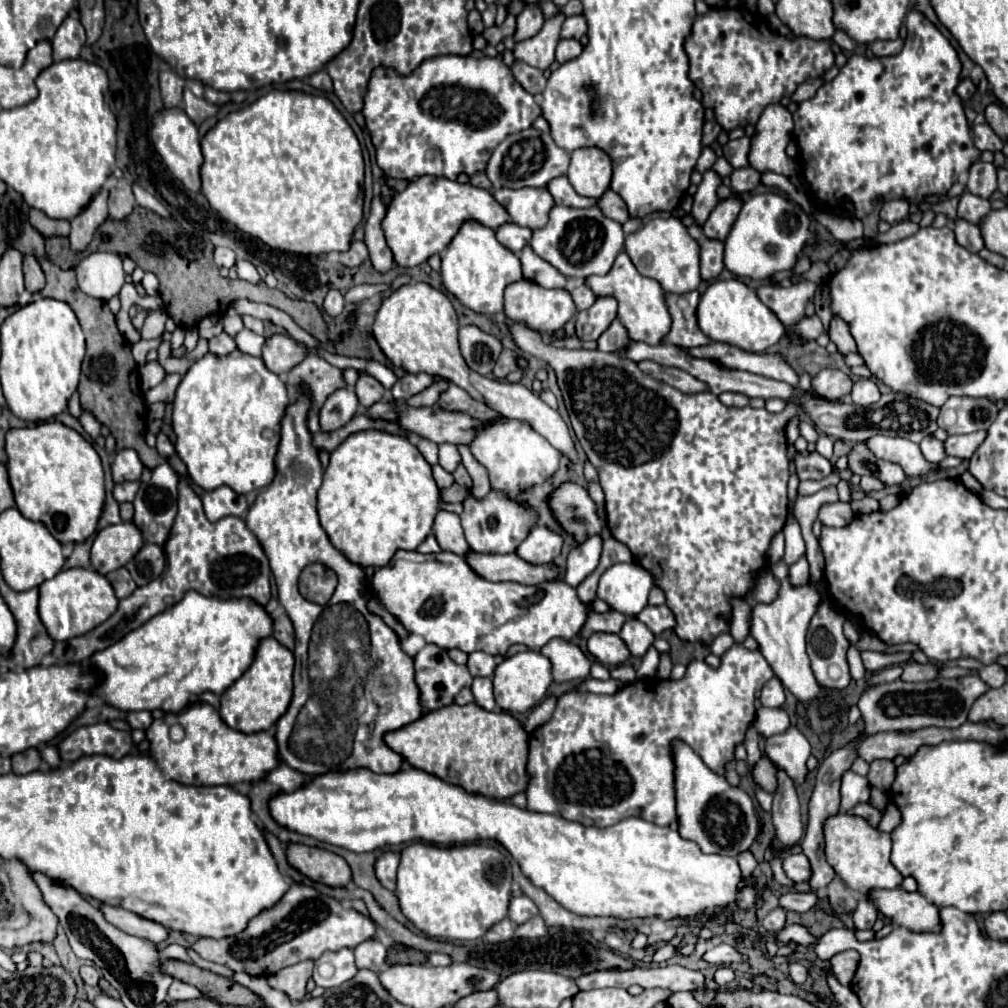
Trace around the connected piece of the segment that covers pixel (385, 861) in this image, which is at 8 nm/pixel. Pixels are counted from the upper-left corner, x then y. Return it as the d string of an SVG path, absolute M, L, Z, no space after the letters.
M384 852L376 862L376 876L380 884L388 890L396 890L396 868L398 868L400 856L394 852Z

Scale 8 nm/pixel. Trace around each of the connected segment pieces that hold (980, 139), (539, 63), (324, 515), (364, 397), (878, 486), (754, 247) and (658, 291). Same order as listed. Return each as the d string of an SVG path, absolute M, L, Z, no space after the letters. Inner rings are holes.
M976 124L972 128L972 138L974 138L974 144L978 150L990 150L990 152L998 152L1002 150L1004 142L994 134L994 130L988 126L988 124Z
M564 14L550 18L544 22L542 30L524 42L518 42L514 48L514 56L520 62L526 62L538 70L546 70L554 62L554 50L560 40L560 26L564 22Z
M376 428L348 436L334 452L318 490L318 516L330 542L354 564L386 566L394 552L416 550L430 534L440 488L418 448L402 434Z
M360 370L358 372L358 382L356 382L356 396L360 400L360 406L368 408L374 402L386 398L386 390L374 376L370 376L368 372Z
M862 476L860 488L862 488L864 492L876 492L876 490L882 490L884 484L882 484L878 478L874 478L874 476Z
M764 192L764 194L752 194L744 204L742 210L724 242L724 264L726 268L736 276L748 276L754 280L766 280L774 276L776 272L792 270L798 256L802 254L802 248L806 244L814 244L814 232L810 230L810 218L806 212L786 200L782 194L776 192ZM774 244L776 254L770 256L766 252L766 246Z
M620 252L616 256L614 266L610 268L608 274L588 276L586 286L590 286L590 290L596 296L612 296L612 298L618 300L618 318L628 328L632 340L640 340L640 342L646 342L650 346L656 346L668 334L670 314L666 310L666 304L664 304L662 286L656 280L642 276L634 268L634 264L632 264L630 256L626 256L626 252Z

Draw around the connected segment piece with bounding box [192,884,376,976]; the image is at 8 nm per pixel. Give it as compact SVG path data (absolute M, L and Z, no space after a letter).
M292 884L290 890L284 894L284 898L276 904L276 908L260 912L256 918L252 918L248 922L244 932L240 932L236 936L220 938L220 940L200 938L196 944L192 944L192 948L202 958L224 964L234 972L246 972L250 976L270 976L270 974L278 972L280 968L292 966L296 962L318 960L322 956L322 952L326 952L326 950L336 952L342 946L356 948L358 944L362 944L362 940L370 940L370 938L376 938L376 924L372 922L372 918L368 918L368 916L364 916L364 914L360 914L352 908L344 908L336 898L324 896L316 888L310 888L310 886L304 886L304 884Z

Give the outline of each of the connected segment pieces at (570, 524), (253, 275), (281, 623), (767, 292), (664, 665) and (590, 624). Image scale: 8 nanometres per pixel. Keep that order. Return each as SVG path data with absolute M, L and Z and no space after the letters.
M566 480L548 494L546 502L558 526L578 544L584 544L590 536L602 536L606 520L598 514L598 504L584 486Z
M236 260L236 268L238 268L238 278L248 280L250 284L260 284L260 274L256 272L254 264L248 260Z
M280 614L272 618L272 636L286 648L294 650L294 628L288 614Z
M808 280L800 284L792 284L788 288L768 284L756 290L760 300L778 316L778 320L784 326L794 326L806 318L806 306L810 304L814 292L816 292L816 284Z
M660 654L660 666L658 666L658 678L660 680L668 680L670 678L670 670L672 670L672 660L668 654Z
M590 612L584 628L582 628L582 636L588 638L592 632L610 632L610 634L618 634L622 630L622 624L626 622L626 616L624 614L614 614L614 612L608 612L608 614L594 614Z

